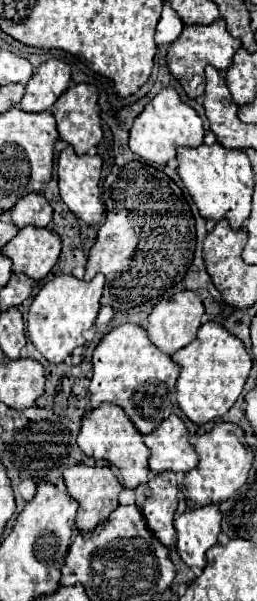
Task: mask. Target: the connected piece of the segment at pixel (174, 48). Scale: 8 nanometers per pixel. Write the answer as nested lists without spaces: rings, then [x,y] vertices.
[[[217,19],[211,25],[185,25],[181,37],[173,41],[167,49],[167,65],[169,65],[169,71],[181,81],[185,93],[195,99],[203,95],[205,91],[205,71],[203,69],[207,65],[213,65],[219,71],[227,69],[239,47],[241,47],[241,41],[227,31],[227,25],[223,19]]]

